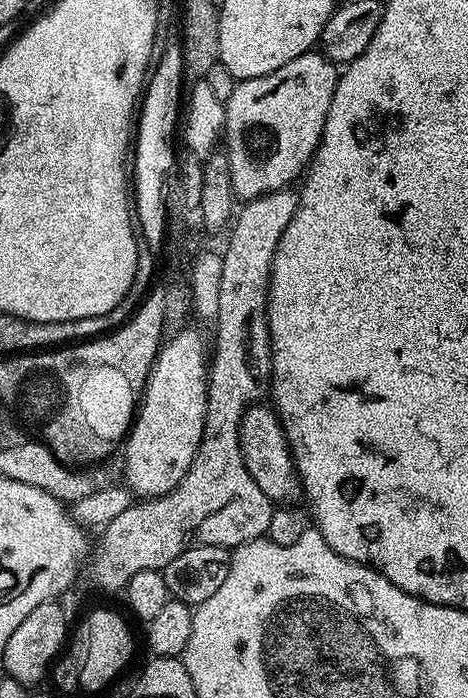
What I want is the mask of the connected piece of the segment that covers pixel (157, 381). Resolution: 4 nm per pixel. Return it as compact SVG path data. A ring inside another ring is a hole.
M192 326L175 333L161 347L148 376L138 411L123 445L128 459L123 483L140 498L165 496L186 478L194 454L202 442L202 430L208 401L208 369L210 352L204 349L204 336ZM172 339L172 341L170 341ZM128 444L128 445L127 445Z

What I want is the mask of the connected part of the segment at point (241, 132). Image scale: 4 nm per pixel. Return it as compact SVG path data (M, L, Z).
M313 50L262 78L231 85L232 93L224 100L222 140L232 144L226 155L232 190L241 201L276 192L289 187L291 180L301 179L320 144L337 79L337 65L325 58L323 51Z

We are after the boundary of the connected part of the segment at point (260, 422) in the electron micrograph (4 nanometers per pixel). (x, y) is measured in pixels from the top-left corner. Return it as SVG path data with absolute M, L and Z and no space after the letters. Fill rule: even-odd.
M267 403L251 404L242 414L240 449L246 462L246 470L250 470L250 478L258 482L262 494L266 494L266 498L270 498L273 505L292 506L296 504L296 499L301 499L302 485L300 475L296 472L296 462L292 459L292 449L288 447L288 439L284 427L280 425L280 417Z

